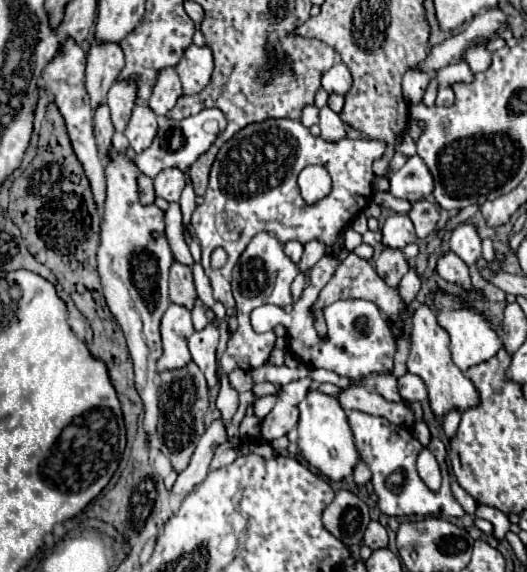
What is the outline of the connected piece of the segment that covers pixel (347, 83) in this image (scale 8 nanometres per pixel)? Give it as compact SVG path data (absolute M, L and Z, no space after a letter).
M337 63L333 65L333 69L329 69L325 75L323 75L323 89L331 95L331 93L337 93L337 95L345 95L349 89L351 89L351 73L347 69L345 63Z

